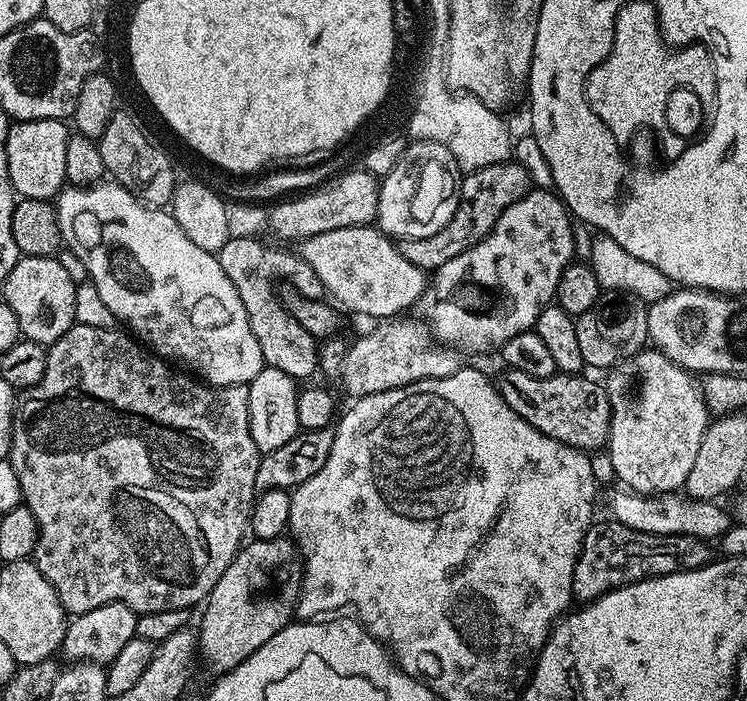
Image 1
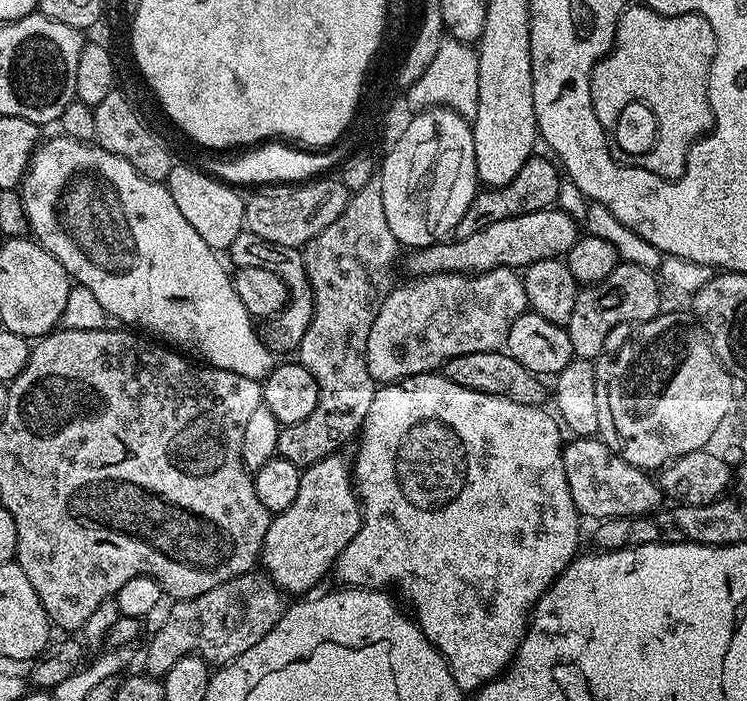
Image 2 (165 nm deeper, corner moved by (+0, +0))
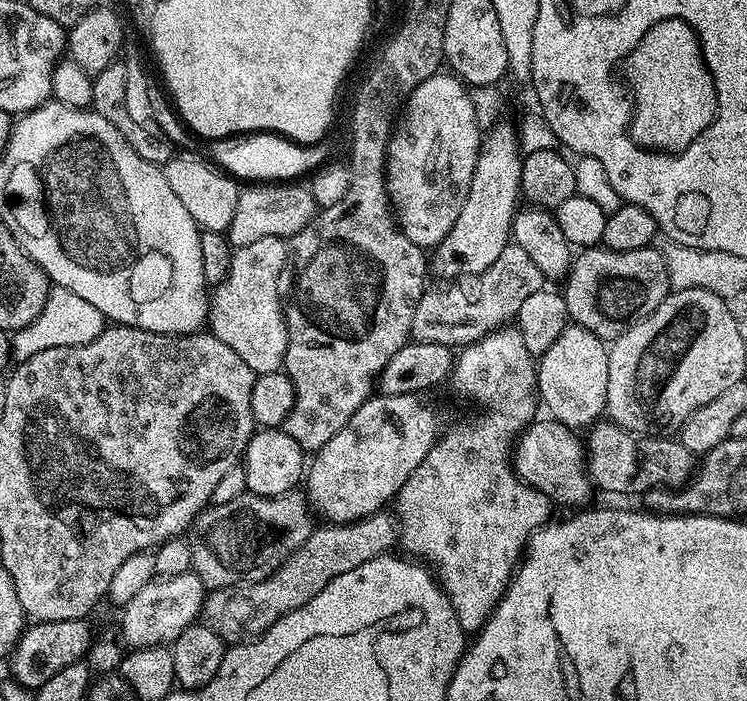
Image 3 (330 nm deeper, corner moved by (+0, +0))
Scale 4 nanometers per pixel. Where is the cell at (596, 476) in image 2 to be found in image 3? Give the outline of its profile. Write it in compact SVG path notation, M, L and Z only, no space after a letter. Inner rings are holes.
M537 418L524 429L516 438L514 451L510 457L512 466L517 476L525 480L534 490L538 490L552 501L553 505L576 504L572 506L584 506L589 503L588 495L594 492L594 485L588 475L588 462L586 459L586 444L580 440L575 431L553 418Z

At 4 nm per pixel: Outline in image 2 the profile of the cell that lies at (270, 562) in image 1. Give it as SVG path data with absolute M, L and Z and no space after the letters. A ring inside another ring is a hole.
M333 454L303 469L298 482L298 498L294 498L294 503L286 506L286 510L275 513L266 530L259 563L276 587L289 597L300 598L311 593L311 588L327 572L329 575L333 571L342 550L346 550L364 521L351 469L342 457Z

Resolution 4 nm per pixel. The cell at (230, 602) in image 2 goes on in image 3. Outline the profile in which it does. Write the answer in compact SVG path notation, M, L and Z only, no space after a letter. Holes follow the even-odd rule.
M381 510L373 513L372 516L366 516L361 520L354 520L349 524L330 524L313 527L310 538L290 554L280 565L272 571L269 576L261 580L241 583L233 588L217 588L207 593L204 605L202 607L202 620L208 627L212 628L220 635L225 645L231 646L241 642L256 639L265 632L278 618L290 614L290 610L298 610L298 606L306 606L314 594L318 594L338 574L346 574L346 570L354 570L362 566L362 562L370 562L374 558L385 555L388 548L394 544L398 538L398 521L391 511Z

